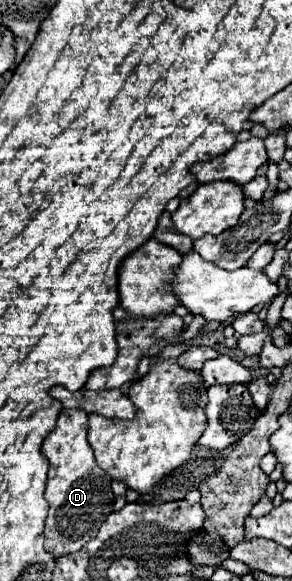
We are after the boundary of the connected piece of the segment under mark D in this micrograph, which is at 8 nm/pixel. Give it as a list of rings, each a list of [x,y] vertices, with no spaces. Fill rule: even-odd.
[[[62,410],[56,428],[42,444],[42,452],[50,462],[44,494],[50,504],[46,518],[46,550],[52,552],[54,558],[78,552],[88,540],[96,536],[106,516],[114,510],[114,494],[110,488],[112,480],[96,464],[92,448],[86,442],[86,432],[88,414],[84,410]]]

